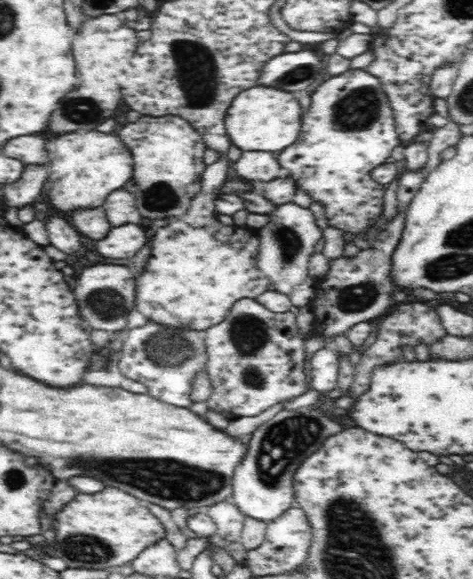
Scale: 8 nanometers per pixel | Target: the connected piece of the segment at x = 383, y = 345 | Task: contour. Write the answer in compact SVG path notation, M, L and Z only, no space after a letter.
M406 303L400 305L396 311L385 317L382 323L376 329L376 340L370 346L369 350L361 357L361 362L354 368L354 380L350 395L356 397L370 389L371 371L384 364L390 364L398 359L404 359L404 349L416 349L418 345L430 346L440 339L449 335L448 330L442 324L442 319L438 311L430 305L424 303Z

